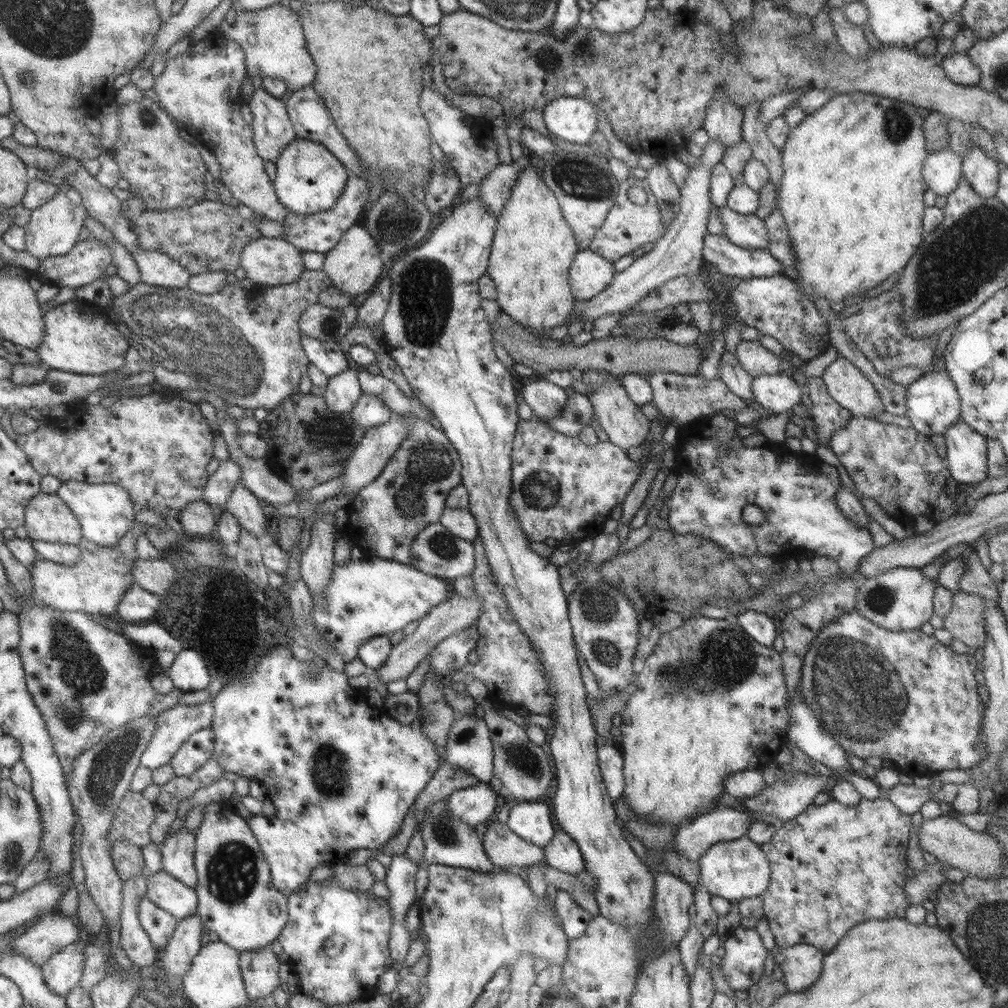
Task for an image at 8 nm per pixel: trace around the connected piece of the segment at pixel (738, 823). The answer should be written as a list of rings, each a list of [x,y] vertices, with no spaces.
[[[717,805],[713,810],[697,815],[691,824],[677,826],[671,848],[689,860],[697,861],[713,844],[744,836],[751,822],[747,809]]]

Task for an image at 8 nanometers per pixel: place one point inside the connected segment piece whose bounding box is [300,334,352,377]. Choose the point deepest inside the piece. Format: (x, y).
(326, 356)

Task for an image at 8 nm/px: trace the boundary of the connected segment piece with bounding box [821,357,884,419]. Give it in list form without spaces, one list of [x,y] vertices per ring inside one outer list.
[[[837,357],[823,370],[822,381],[828,395],[853,417],[875,417],[884,412],[878,390],[859,369]]]

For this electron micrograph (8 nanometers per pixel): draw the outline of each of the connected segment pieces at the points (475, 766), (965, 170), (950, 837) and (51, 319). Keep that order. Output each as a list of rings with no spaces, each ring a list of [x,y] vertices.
[[[474,715],[457,716],[448,732],[441,764],[455,765],[481,782],[494,783],[492,742],[483,719]]]
[[[971,146],[969,152],[964,154],[961,164],[963,178],[967,179],[967,182],[971,185],[968,192],[975,192],[981,198],[995,196],[1000,168],[992,158],[989,158],[978,146]]]
[[[939,815],[922,820],[921,825],[917,827],[916,836],[920,848],[932,854],[938,862],[942,862],[948,867],[965,870],[969,876],[983,880],[999,877],[1001,856],[1004,854],[1002,844],[997,842],[997,838],[986,834],[985,831],[969,830],[967,826],[958,822],[954,815],[950,817]]]
[[[69,300],[58,304],[43,313],[43,340],[40,348],[35,349],[41,363],[49,369],[70,373],[104,375],[124,368],[124,356],[129,348],[129,339],[125,338],[113,325],[107,323],[105,315],[108,309],[96,307],[95,304],[87,304],[83,301]]]

